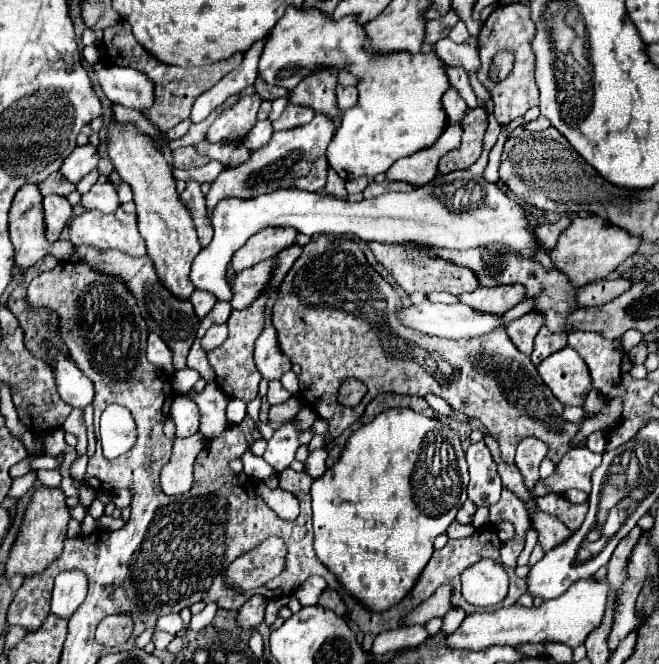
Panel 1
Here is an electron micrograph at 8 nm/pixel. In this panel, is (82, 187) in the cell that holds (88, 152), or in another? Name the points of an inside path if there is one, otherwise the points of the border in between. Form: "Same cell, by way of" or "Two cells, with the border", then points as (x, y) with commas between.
Two cells, with the border (76, 186), (77, 183), (79, 183), (79, 181), (83, 179), (83, 177), (86, 177), (93, 169), (99, 167)

